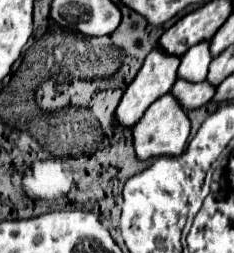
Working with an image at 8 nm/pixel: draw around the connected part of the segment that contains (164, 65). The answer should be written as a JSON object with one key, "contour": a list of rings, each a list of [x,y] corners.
{"contour":[[[155,48],[123,92],[115,108],[115,126],[133,128],[133,124],[139,122],[139,118],[155,100],[159,100],[163,94],[169,94],[171,86],[177,80],[177,68],[177,56],[167,56]]]}

